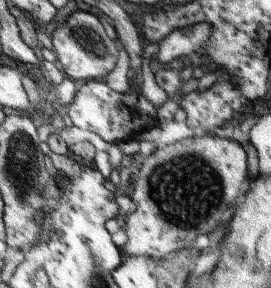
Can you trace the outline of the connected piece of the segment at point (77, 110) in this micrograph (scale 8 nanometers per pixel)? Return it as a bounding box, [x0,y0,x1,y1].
[68,80,159,143]

